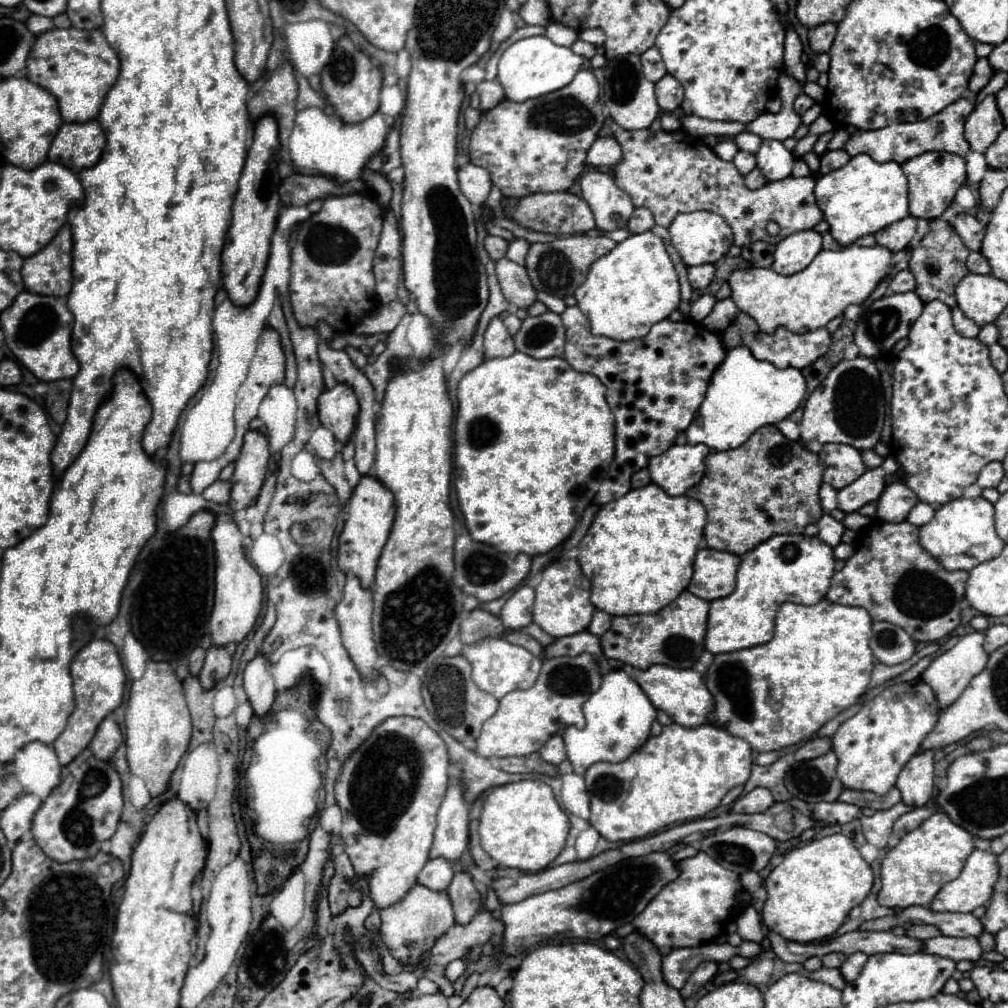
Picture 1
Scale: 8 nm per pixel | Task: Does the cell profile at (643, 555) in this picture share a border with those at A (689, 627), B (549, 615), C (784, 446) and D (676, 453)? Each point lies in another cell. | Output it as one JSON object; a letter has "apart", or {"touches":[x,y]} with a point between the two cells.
{"A":{"touches":[653,612]},"B":{"touches":[590,583]},"C":{"touches":[705,511]},"D":{"touches":[665,490]}}

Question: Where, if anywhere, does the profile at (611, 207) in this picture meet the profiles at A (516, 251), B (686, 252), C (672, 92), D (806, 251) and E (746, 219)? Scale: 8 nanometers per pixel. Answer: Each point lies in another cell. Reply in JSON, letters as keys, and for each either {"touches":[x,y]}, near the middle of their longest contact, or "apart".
{"A":"apart","B":"apart","C":"apart","D":"apart","E":{"touches":[621,189]}}

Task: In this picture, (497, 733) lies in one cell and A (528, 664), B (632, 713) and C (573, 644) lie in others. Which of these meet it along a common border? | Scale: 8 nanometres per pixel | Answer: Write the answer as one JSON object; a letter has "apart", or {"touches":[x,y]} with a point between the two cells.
{"A":{"touches":[519,689]},"B":{"touches":[585,702]},"C":{"touches":[575,655]}}

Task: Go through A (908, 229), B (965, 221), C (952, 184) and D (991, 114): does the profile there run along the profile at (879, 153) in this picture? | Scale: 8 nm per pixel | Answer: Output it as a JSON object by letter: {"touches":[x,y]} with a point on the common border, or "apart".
{"A":"apart","B":"apart","C":{"touches":[932,151]},"D":{"touches":[964,129]}}

